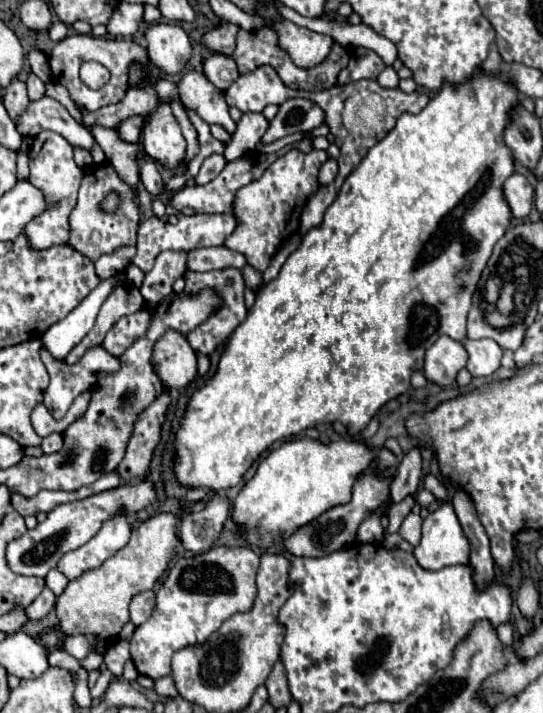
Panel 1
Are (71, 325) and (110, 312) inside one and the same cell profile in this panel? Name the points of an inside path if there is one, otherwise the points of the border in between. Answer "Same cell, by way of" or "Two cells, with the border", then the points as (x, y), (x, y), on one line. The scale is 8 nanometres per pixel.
Two cells, with the border (65, 361), (66, 356), (72, 349), (92, 330), (102, 304), (121, 283)

